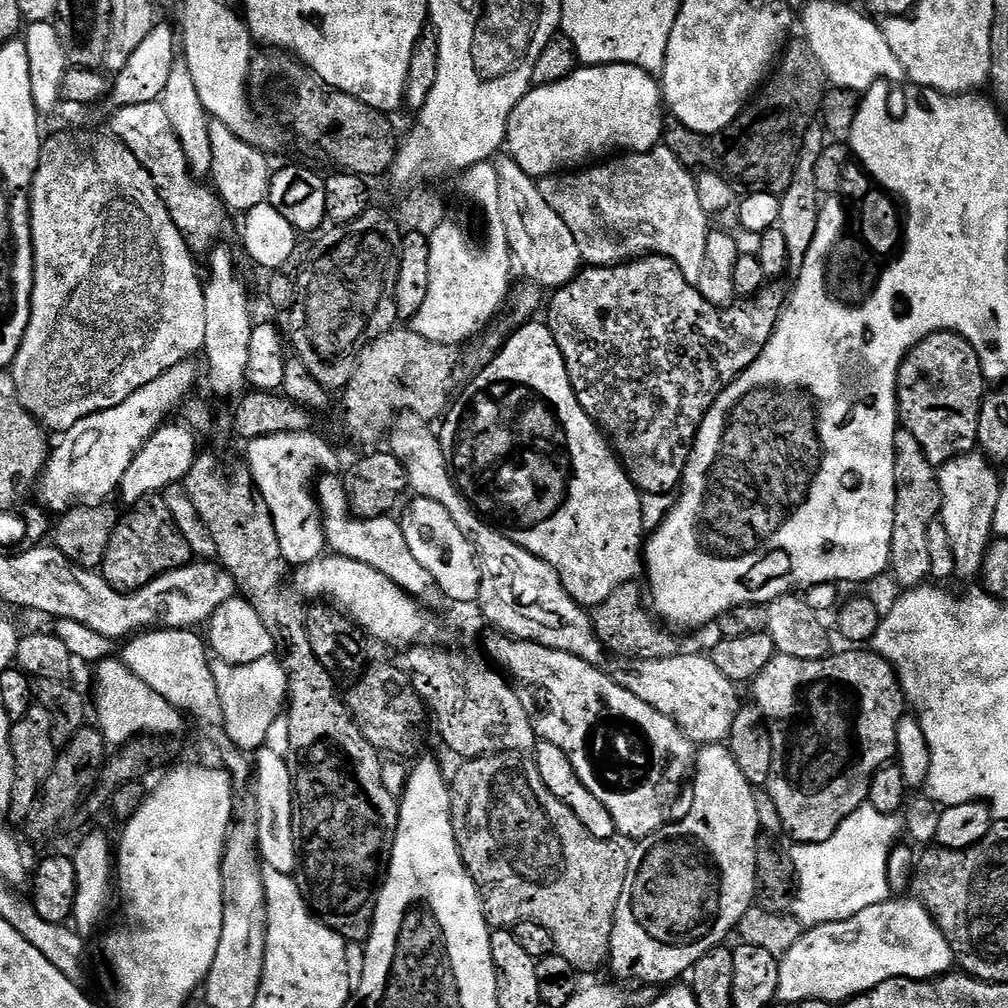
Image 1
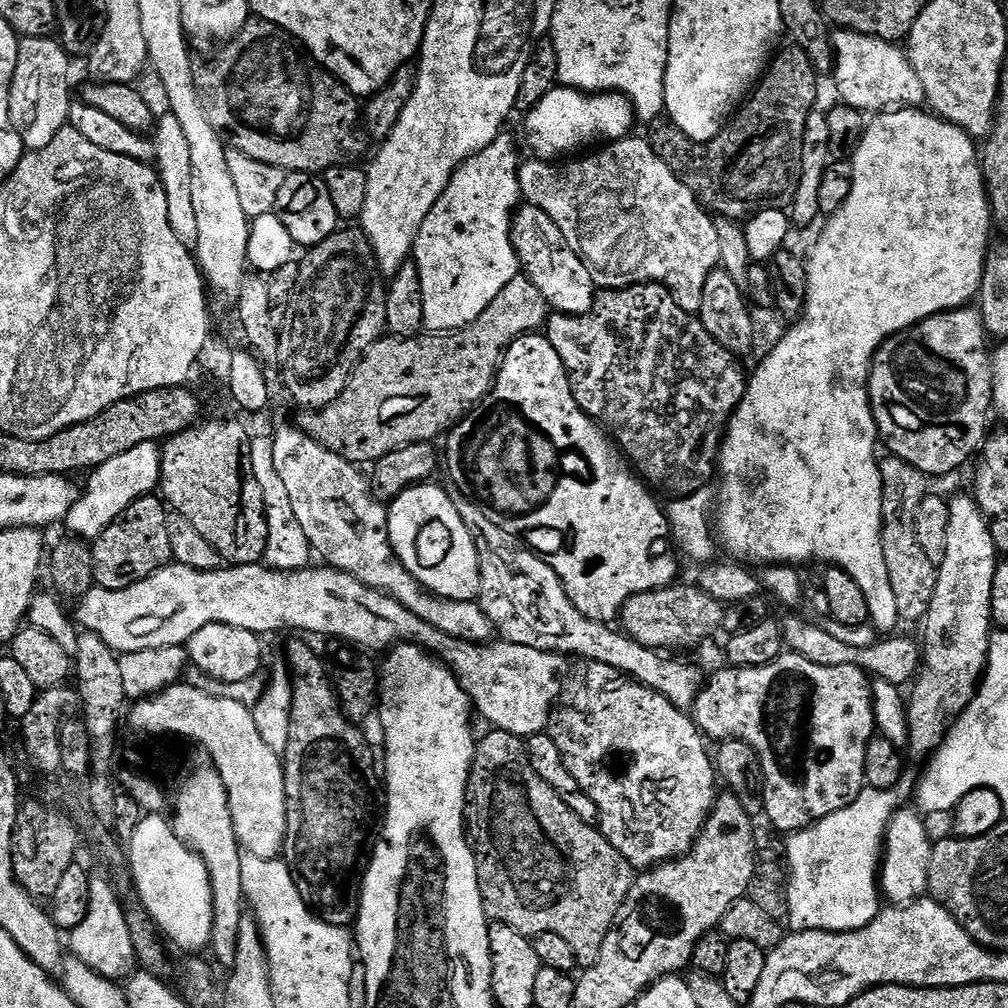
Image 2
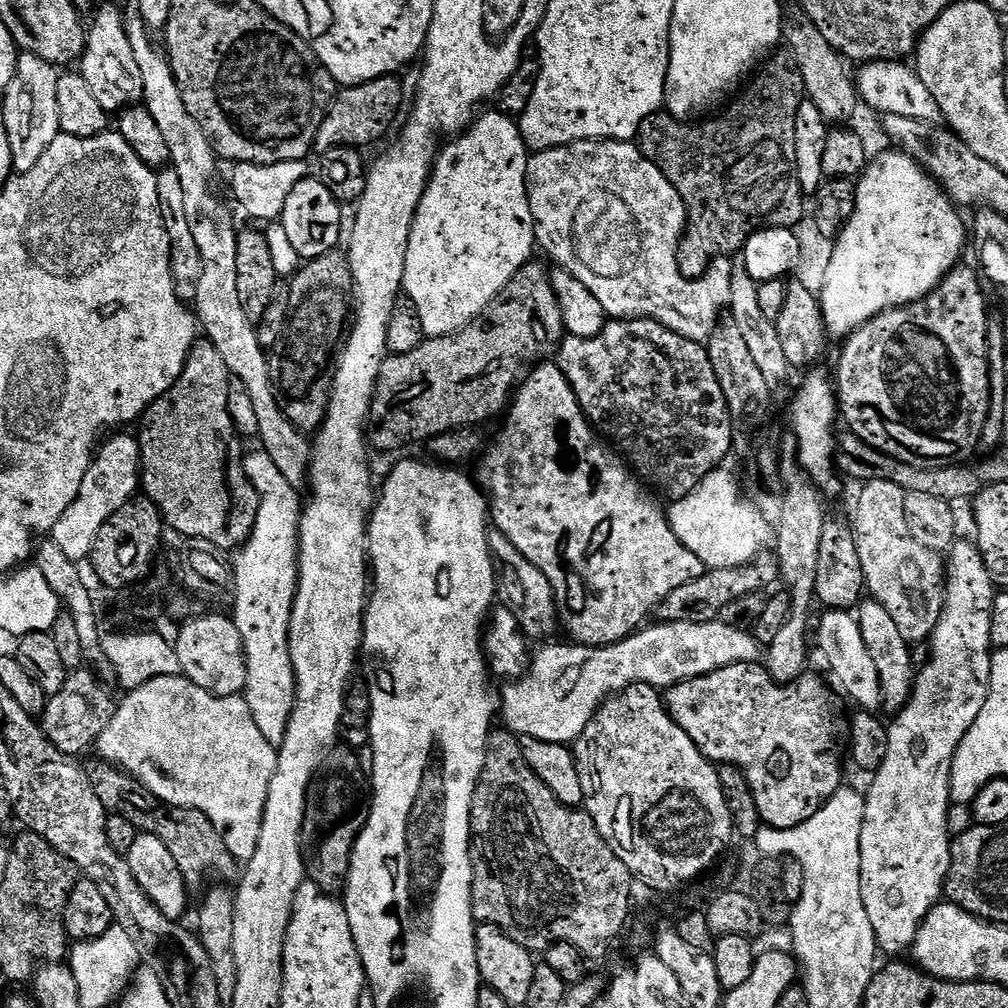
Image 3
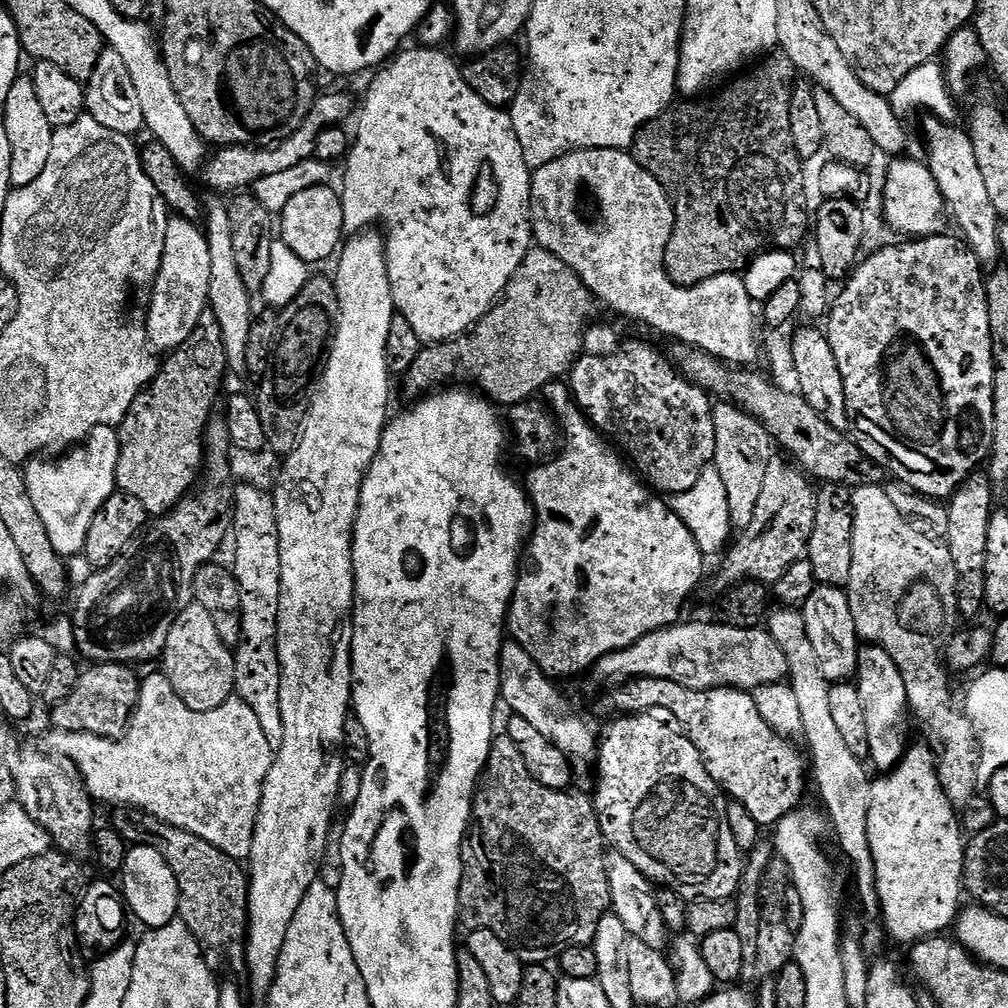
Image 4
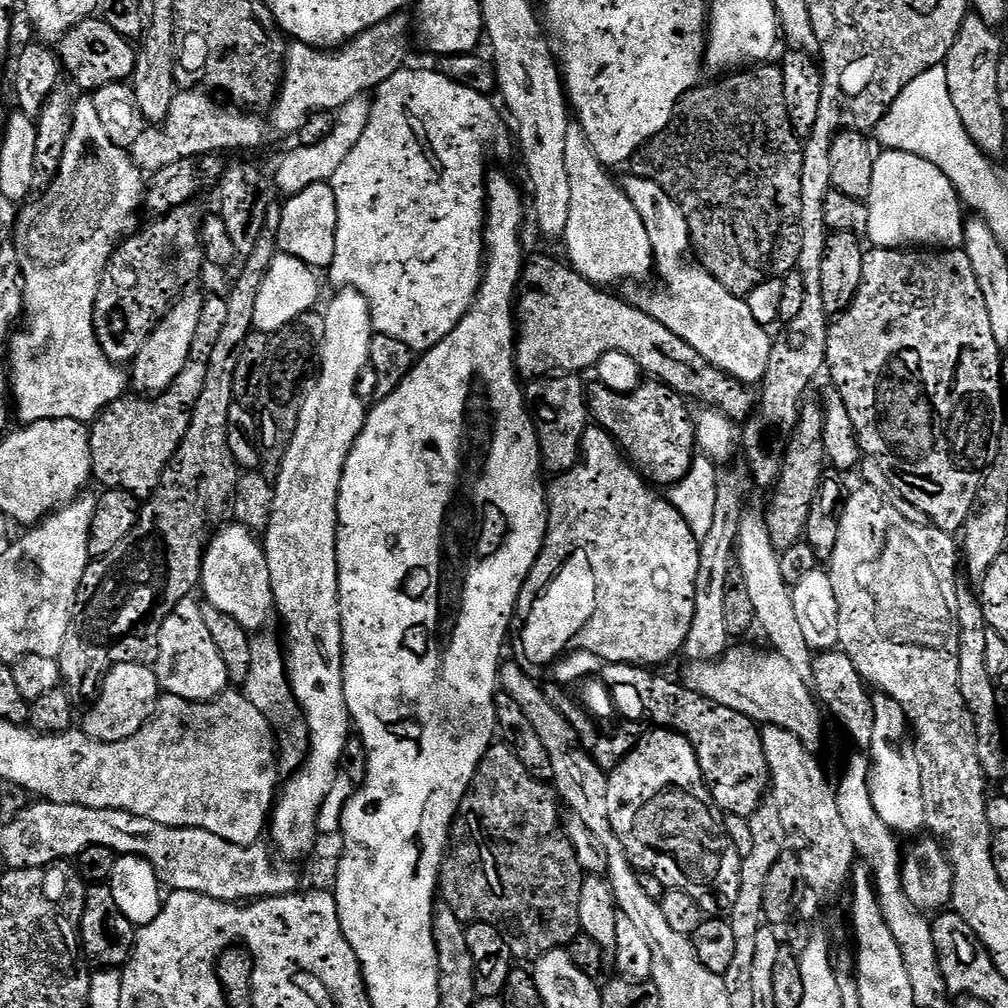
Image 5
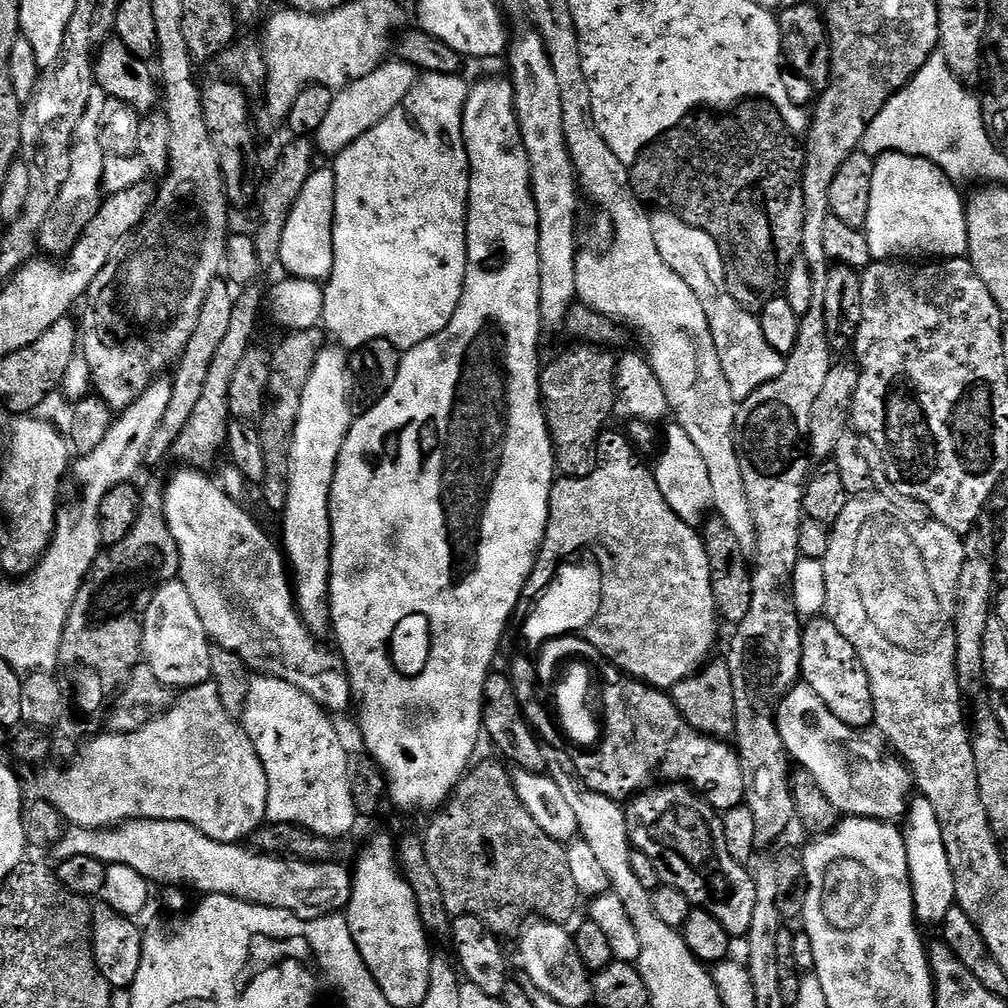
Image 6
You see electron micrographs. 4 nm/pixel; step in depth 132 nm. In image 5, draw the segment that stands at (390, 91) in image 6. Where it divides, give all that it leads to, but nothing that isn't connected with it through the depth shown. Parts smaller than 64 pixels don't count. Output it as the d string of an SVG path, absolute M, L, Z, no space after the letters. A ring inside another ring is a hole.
M367 95L346 102L346 106L342 106L335 113L334 130L330 130L330 134L326 134L326 138L322 142L318 142L314 146L300 144L293 152L288 152L281 158L280 165L276 168L276 176L274 172L275 191L279 195L281 192L281 197L287 198L294 194L302 194L302 190L306 190L306 186L329 183L334 170L338 170L338 166L342 166L342 162L346 162L350 150L354 150L354 146L358 146L358 138L362 138L362 134L366 131L366 122L370 122L371 113L372 100Z

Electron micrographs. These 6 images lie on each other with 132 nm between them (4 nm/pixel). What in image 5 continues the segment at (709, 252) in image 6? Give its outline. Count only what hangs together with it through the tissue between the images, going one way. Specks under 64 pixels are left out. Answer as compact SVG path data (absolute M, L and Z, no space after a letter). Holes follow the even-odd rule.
M629 175L623 181L624 193L634 202L634 210L642 214L642 222L646 222L646 234L650 234L652 259L655 271L660 271L664 284L668 287L668 296L660 296L646 311L658 322L662 322L678 338L690 342L702 358L730 374L743 384L756 386L763 381L770 366L773 337L763 324L754 322L754 314L750 314L747 299L730 294L722 282L718 282L707 270L699 266L688 268L690 260L690 241L686 218L682 218L682 210L653 180L641 176Z

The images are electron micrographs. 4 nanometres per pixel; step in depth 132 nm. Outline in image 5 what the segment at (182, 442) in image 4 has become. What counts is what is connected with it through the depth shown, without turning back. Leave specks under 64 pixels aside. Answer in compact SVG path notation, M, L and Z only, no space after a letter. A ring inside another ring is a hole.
M205 295L202 302L202 314L198 314L198 330L194 330L194 346L182 374L174 378L174 382L165 392L151 398L141 398L136 394L125 394L106 406L103 412L90 424L90 454L93 458L92 475L105 489L117 488L137 498L147 498L158 486L160 476L166 466L174 458L178 446L182 446L182 438L186 438L186 430L190 426L190 418L194 410L194 402L198 402L198 394L202 394L202 382L206 382L206 366L210 362L210 350L218 342L222 329L226 326L227 299L223 295Z

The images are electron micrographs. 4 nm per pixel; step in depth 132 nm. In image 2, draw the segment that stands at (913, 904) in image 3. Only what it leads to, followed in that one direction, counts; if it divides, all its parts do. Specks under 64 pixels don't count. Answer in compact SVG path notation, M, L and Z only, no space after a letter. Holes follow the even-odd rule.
M971 495L951 497L950 527L946 529L946 558L936 573L934 598L922 621L922 667L911 685L908 710L907 755L927 761L948 734L957 716L968 709L988 666L988 641L994 631L990 590L998 553L990 534L988 519ZM897 811L888 821L888 834L884 837L878 883L883 899L892 906L912 904L928 892L933 842L927 837L924 816L919 811L911 811Z

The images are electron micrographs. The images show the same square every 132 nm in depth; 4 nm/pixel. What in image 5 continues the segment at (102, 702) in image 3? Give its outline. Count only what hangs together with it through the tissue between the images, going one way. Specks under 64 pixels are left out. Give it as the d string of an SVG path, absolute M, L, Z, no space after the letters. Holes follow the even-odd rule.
M134 662L116 664L101 680L91 701L93 704L85 710L84 717L81 720L79 717L79 731L98 742L122 742L138 734L138 730L142 730L142 726L152 719L161 695L162 689L156 677L155 667Z

